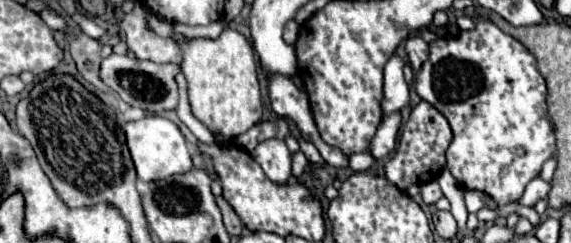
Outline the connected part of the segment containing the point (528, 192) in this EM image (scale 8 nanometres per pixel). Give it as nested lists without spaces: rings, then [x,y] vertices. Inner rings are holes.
[[[535,177],[527,185],[527,189],[525,189],[523,197],[521,197],[521,203],[523,205],[535,205],[539,199],[547,199],[549,191],[551,191],[551,183],[549,181],[543,181],[541,177]]]

